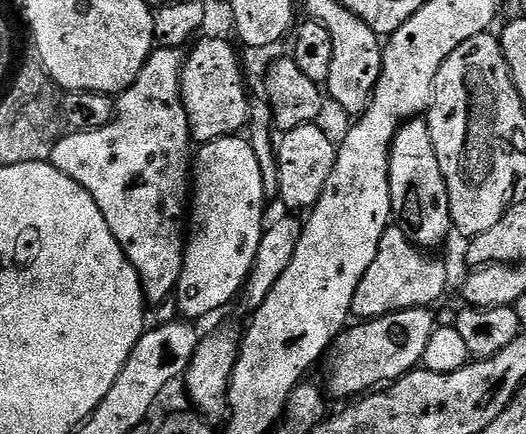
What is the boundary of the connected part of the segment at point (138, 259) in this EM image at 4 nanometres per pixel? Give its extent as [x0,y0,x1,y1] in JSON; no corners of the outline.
[50,48,194,303]

